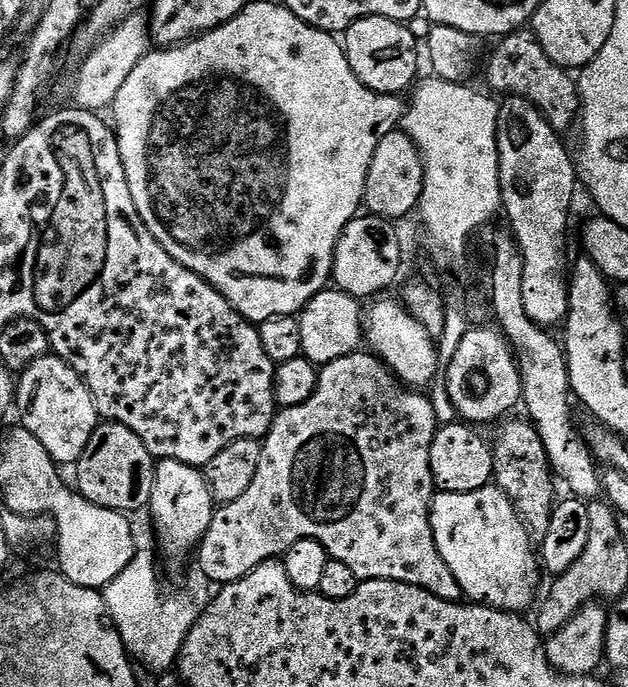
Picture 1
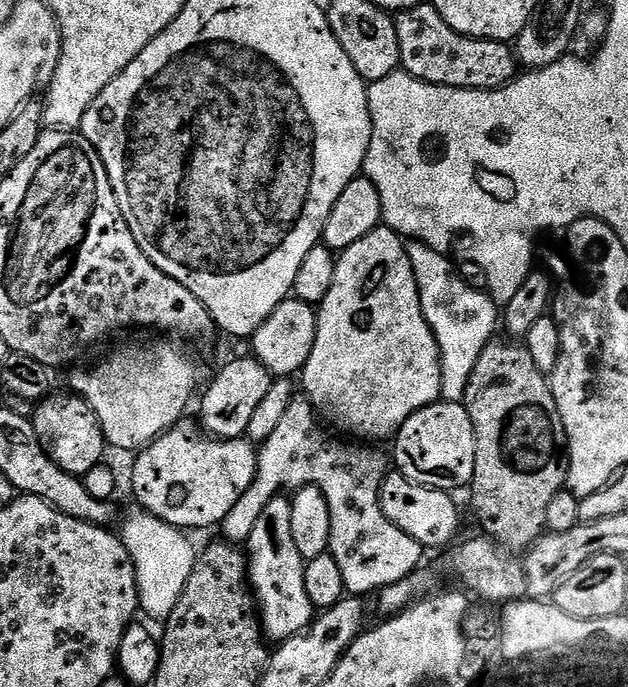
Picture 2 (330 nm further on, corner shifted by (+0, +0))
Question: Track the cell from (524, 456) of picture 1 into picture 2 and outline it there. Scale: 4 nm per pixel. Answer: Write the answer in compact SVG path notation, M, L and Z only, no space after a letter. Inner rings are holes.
M493 338L485 345L484 352L472 367L464 391L462 403L470 414L476 435L476 461L470 493L472 508L484 527L483 535L501 549L527 550L545 535L546 506L550 504L550 498L554 498L554 494L565 487L566 472L562 467L562 448L558 443L558 424L554 419L549 381L545 373L534 364L534 359L523 343L503 339Z

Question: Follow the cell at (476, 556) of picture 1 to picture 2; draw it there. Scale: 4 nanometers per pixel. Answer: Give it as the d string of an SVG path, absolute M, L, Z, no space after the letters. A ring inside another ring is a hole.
M398 470L389 471L380 484L380 506L382 514L388 521L410 534L410 538L417 540L425 549L440 548L443 544L453 543L452 535L460 524L460 514L456 510L456 504L449 493L437 488L427 488L408 480Z

